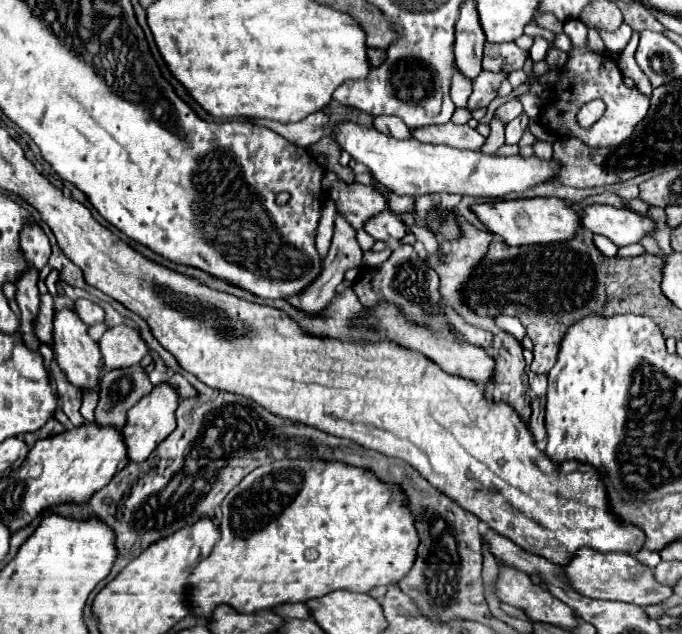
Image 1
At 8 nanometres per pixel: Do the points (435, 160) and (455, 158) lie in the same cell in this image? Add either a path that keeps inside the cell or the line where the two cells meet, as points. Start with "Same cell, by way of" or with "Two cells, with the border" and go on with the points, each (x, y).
Same cell, by way of (445, 159)

